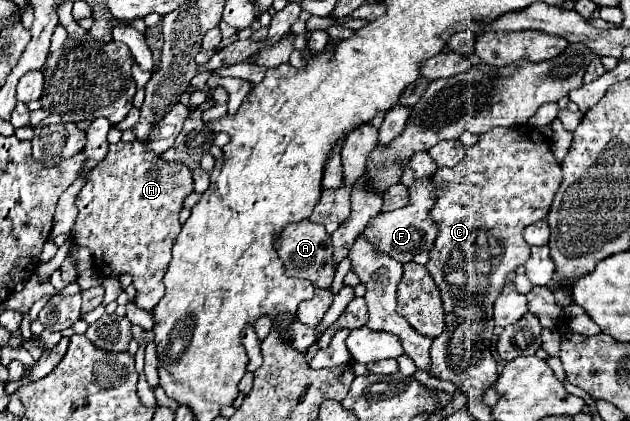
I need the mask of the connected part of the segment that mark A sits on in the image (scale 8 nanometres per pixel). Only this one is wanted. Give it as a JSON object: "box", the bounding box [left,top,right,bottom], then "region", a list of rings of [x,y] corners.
{"box":[273,220,335,288],"region":[[[301,220],[301,222],[293,222],[287,224],[275,238],[273,238],[275,250],[283,262],[285,268],[285,276],[293,276],[293,278],[305,278],[313,284],[317,284],[319,288],[329,288],[333,282],[333,274],[335,274],[335,266],[331,260],[331,236],[325,232],[325,228],[321,224],[313,224],[309,220]]]}

